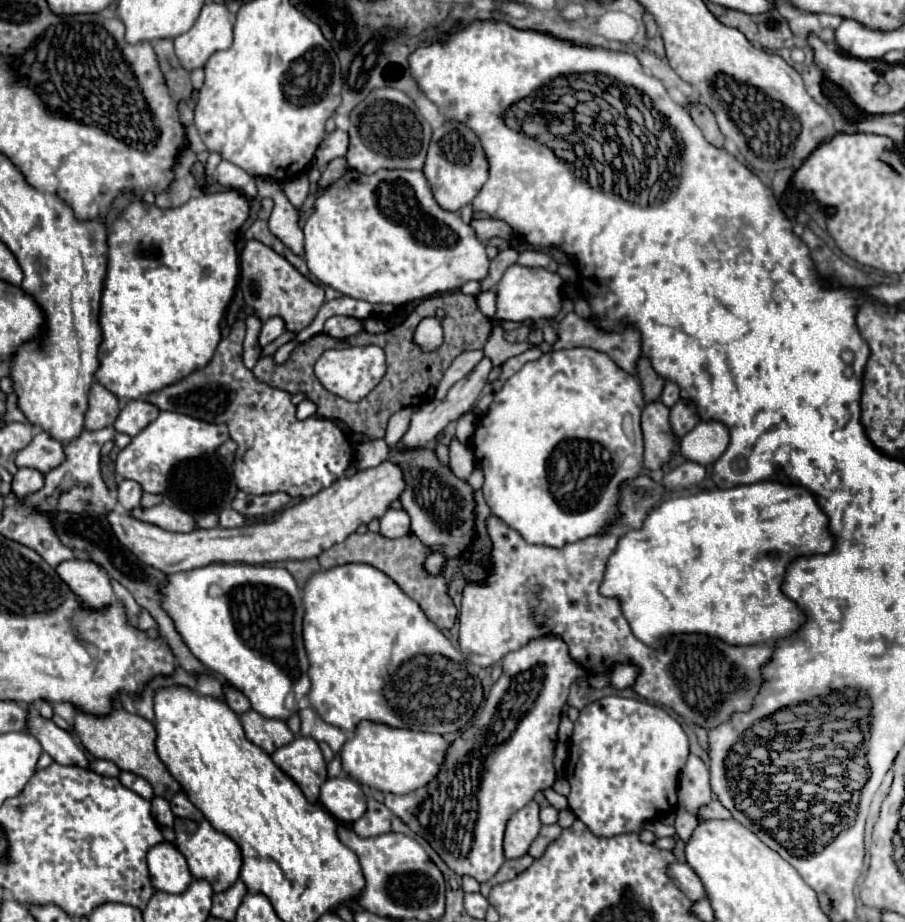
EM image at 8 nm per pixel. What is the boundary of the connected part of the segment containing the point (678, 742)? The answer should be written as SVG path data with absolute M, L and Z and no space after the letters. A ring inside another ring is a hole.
M608 695L602 697L590 705L586 705L580 711L580 717L574 721L574 735L570 741L570 751L568 751L568 761L566 761L566 779L570 783L570 795L568 795L568 805L572 809L572 813L592 831L598 833L600 837L614 837L614 835L622 835L622 833L640 833L642 825L648 821L654 821L656 817L676 809L676 793L678 793L678 773L682 769L682 765L686 763L688 757L688 737L684 733L684 729L680 727L680 723L676 719L672 719L664 709L650 705L646 701L638 701L638 699L630 699L630 697L620 697L620 695Z

